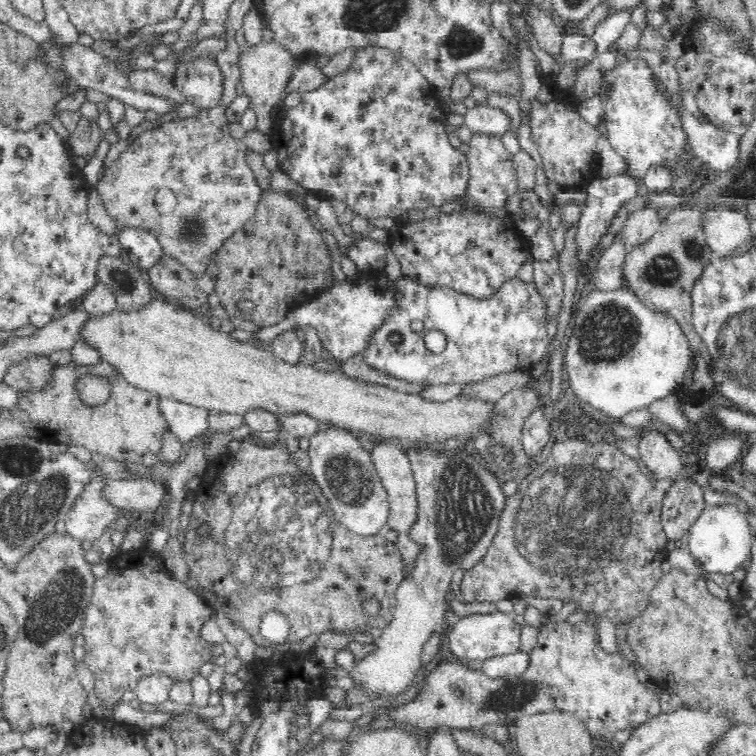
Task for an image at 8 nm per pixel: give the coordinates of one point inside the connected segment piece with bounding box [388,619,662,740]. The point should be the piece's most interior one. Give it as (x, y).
(568, 671)

